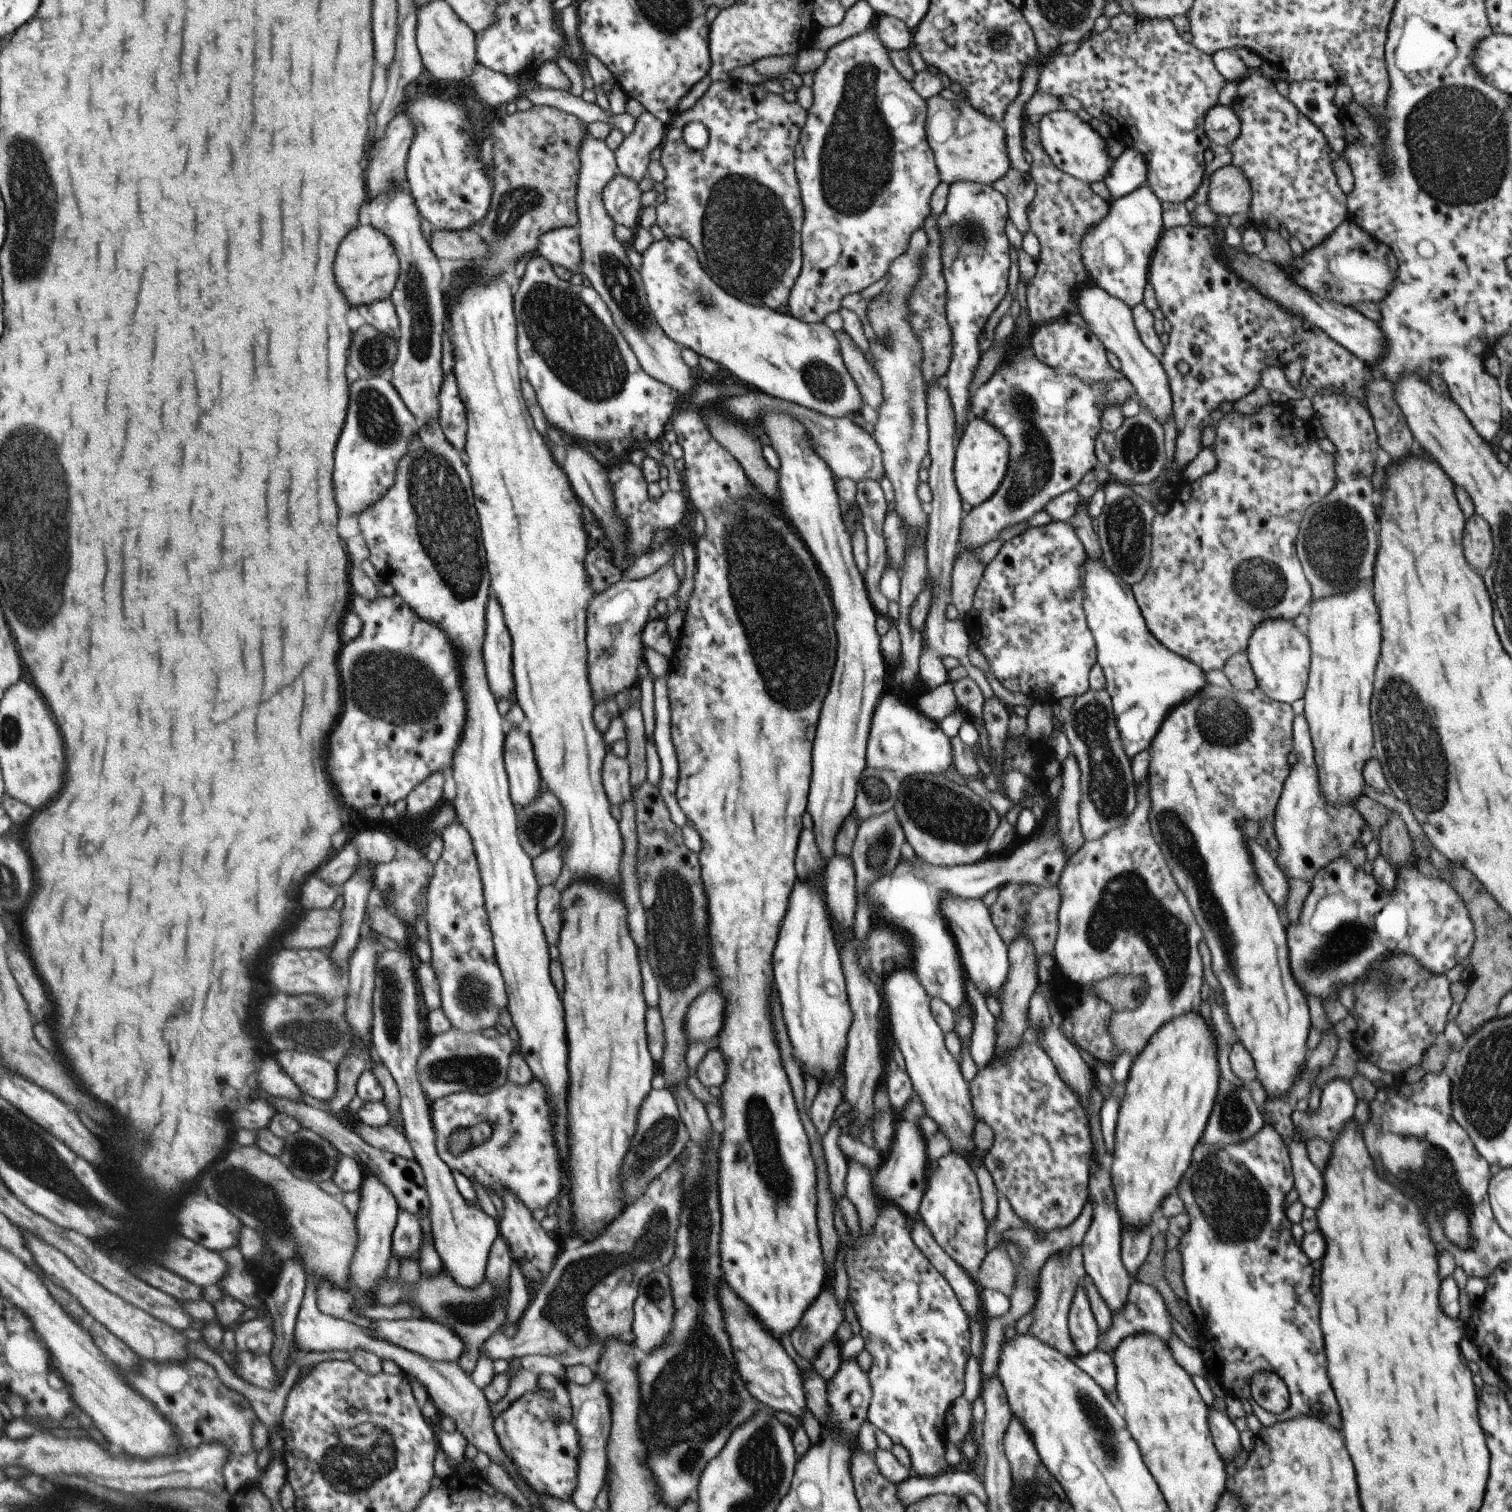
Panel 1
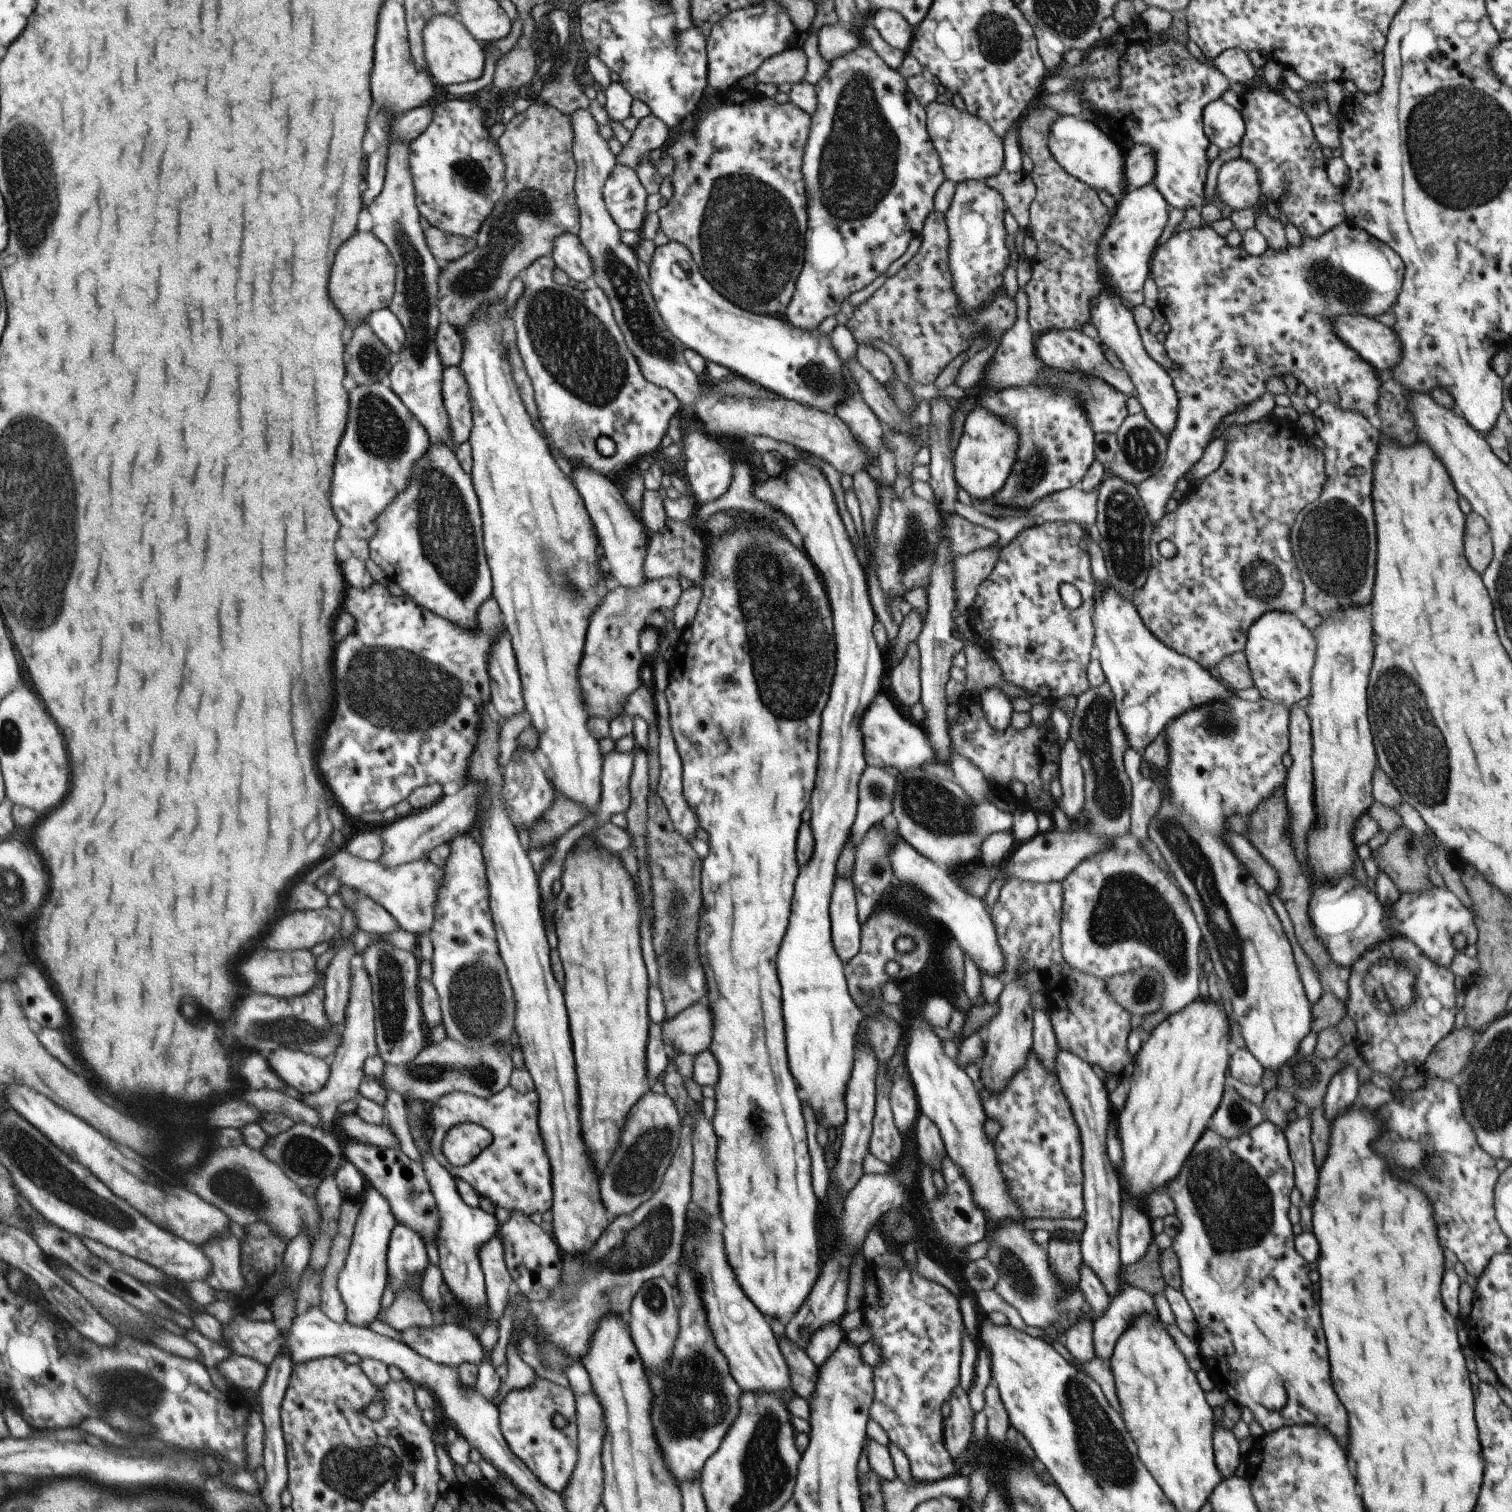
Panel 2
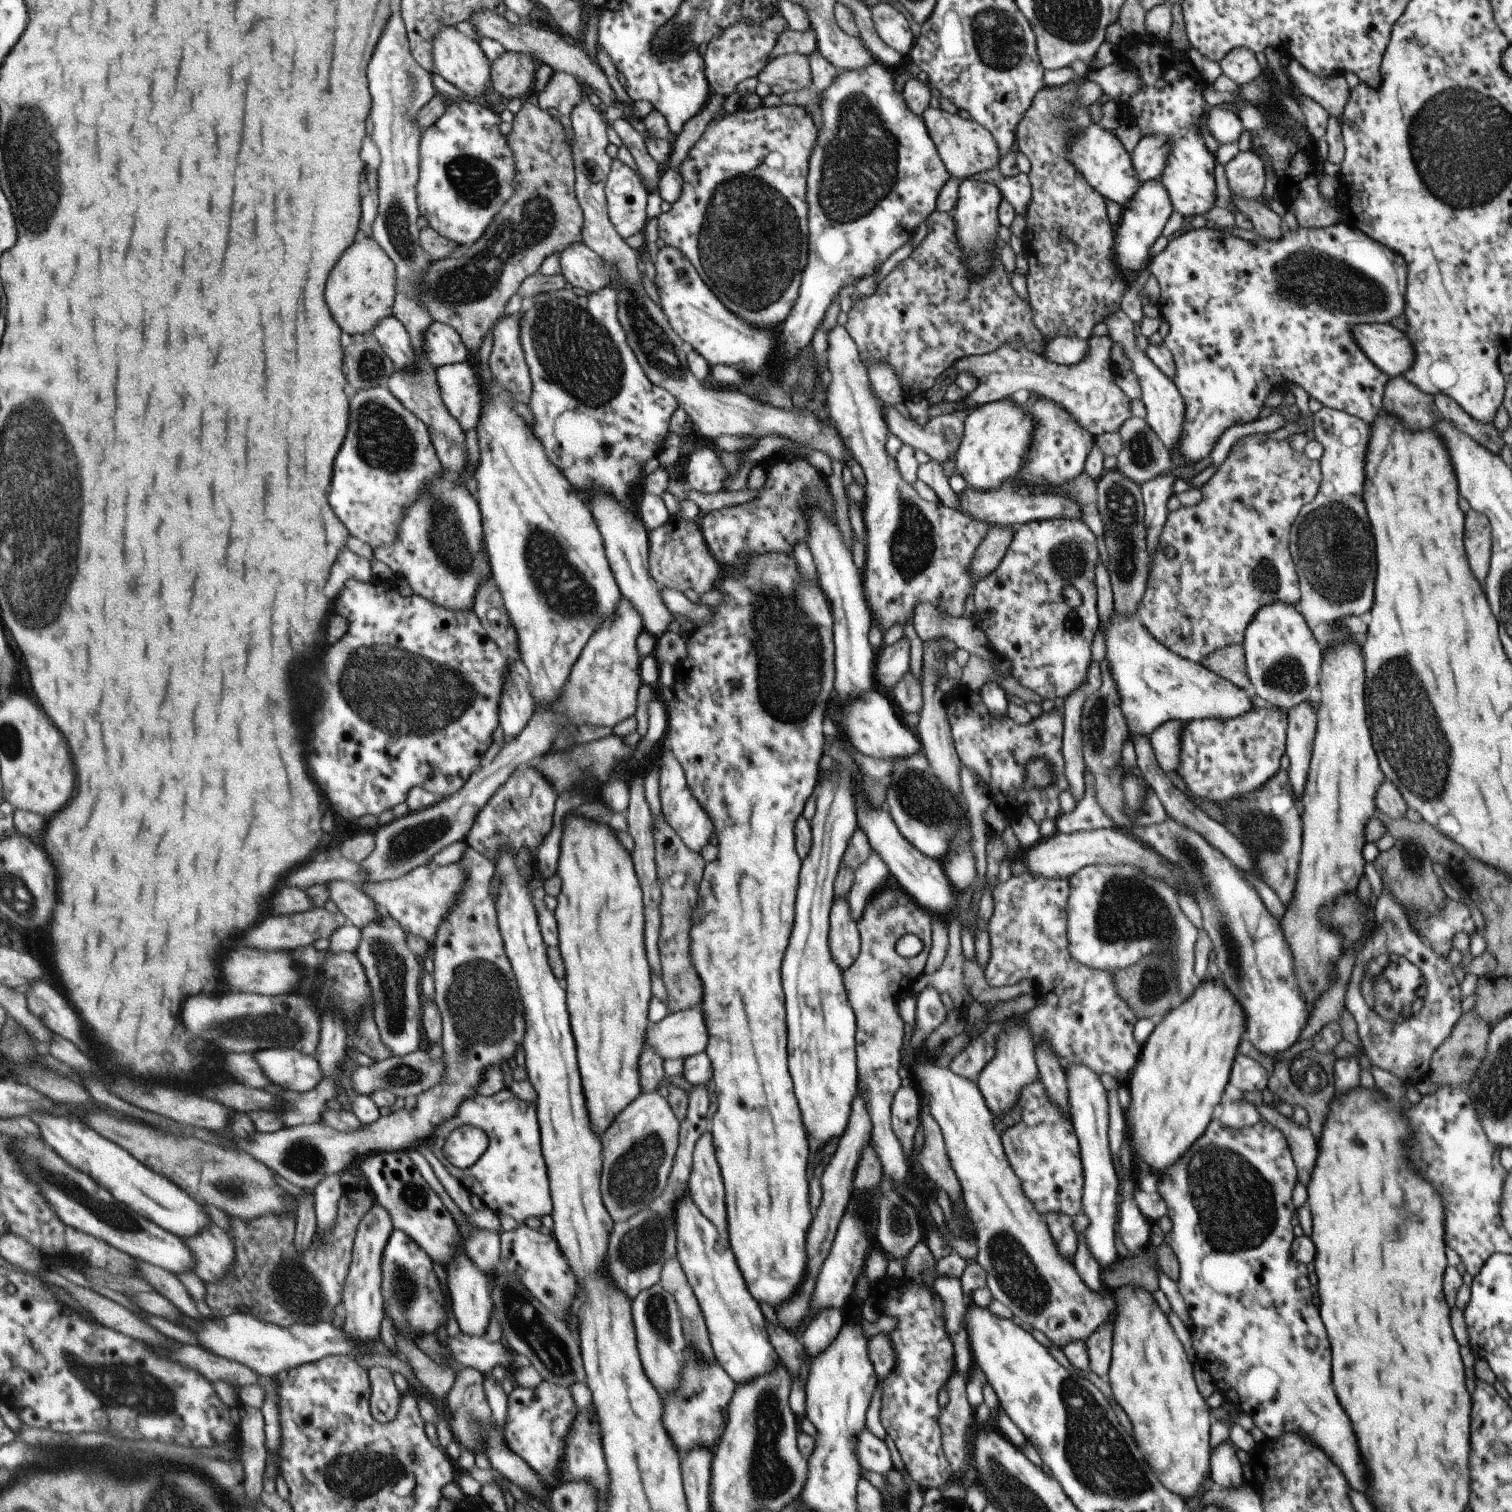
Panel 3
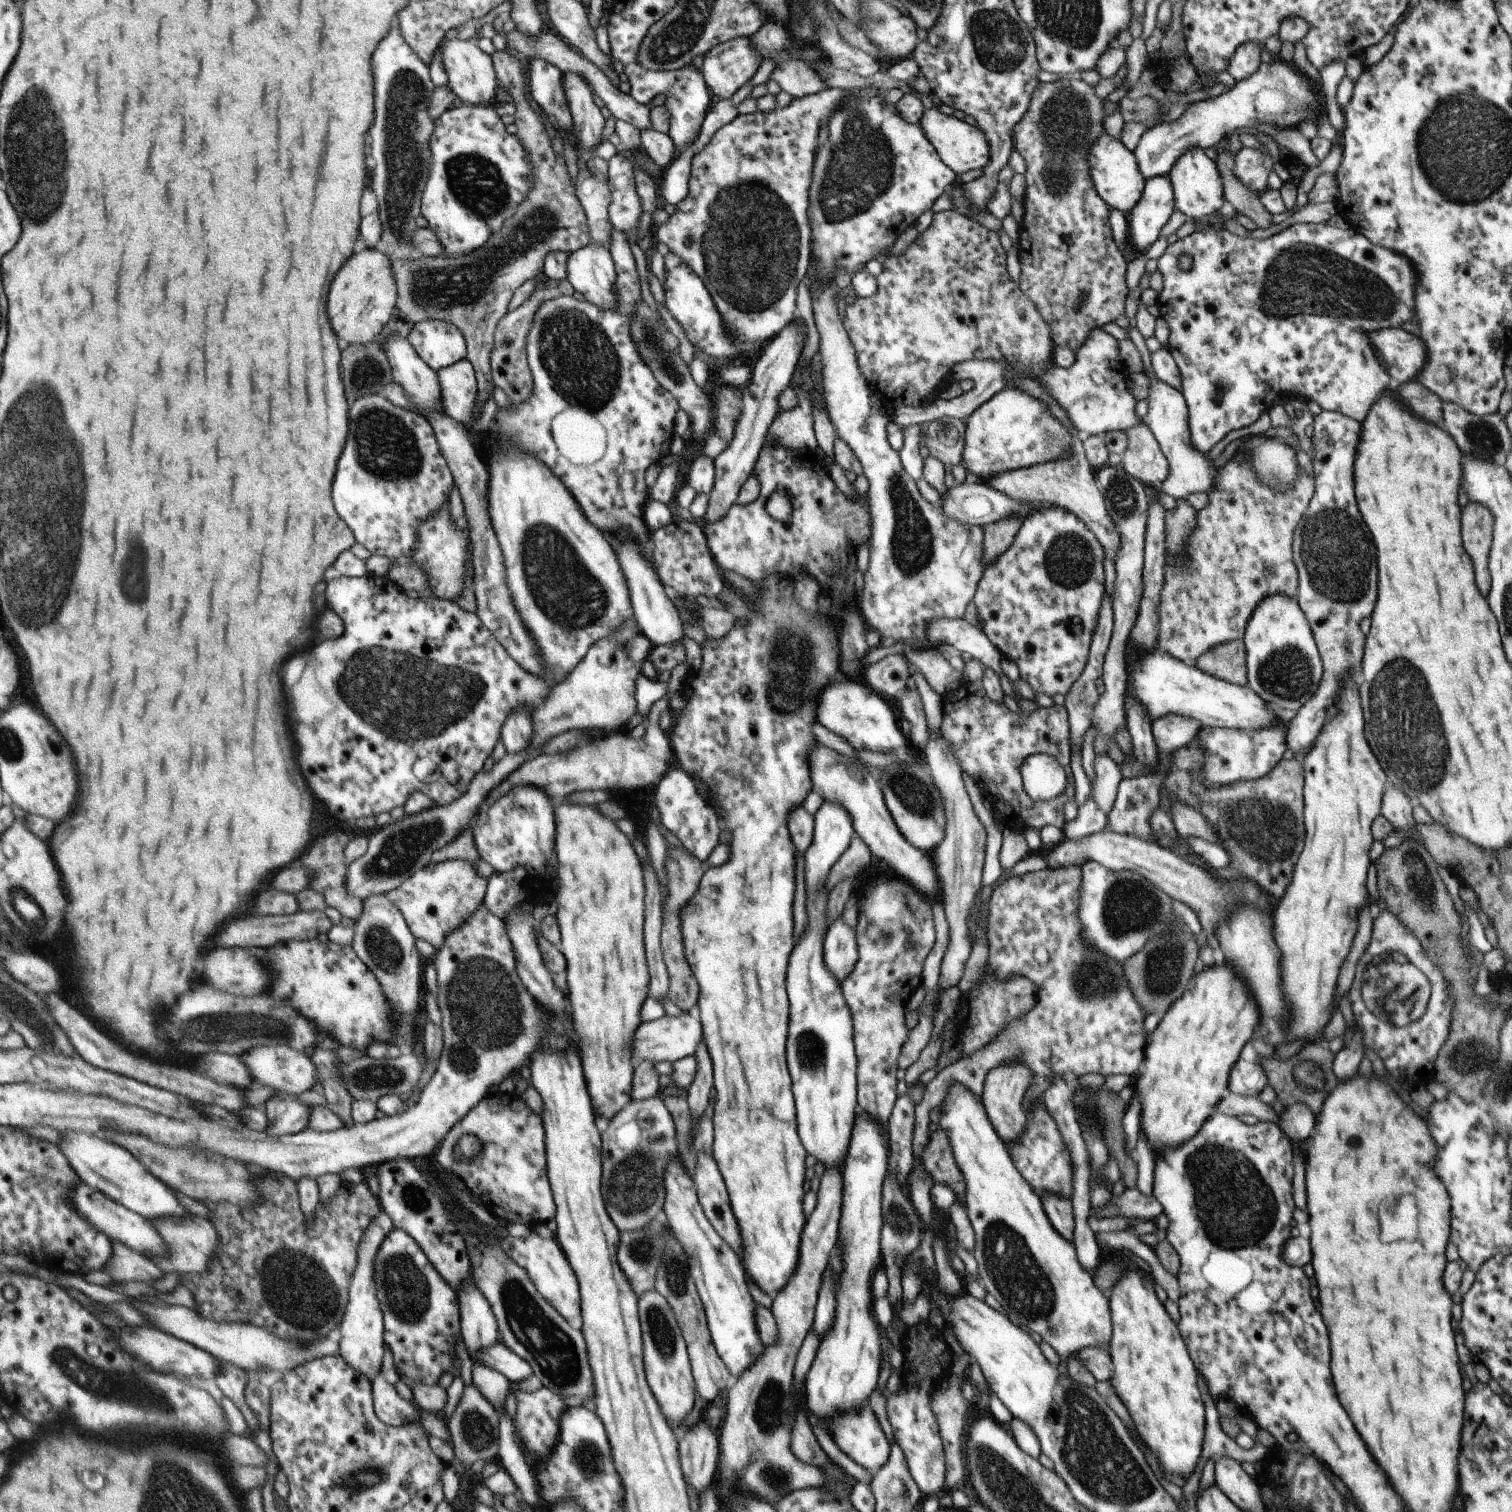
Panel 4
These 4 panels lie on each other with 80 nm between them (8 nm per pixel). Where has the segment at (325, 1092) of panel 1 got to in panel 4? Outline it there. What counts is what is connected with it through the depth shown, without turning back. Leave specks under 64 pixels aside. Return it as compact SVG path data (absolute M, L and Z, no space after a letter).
M285 1045L251 1048L249 1052L245 1052L241 1056L241 1060L245 1062L245 1066L249 1068L253 1080L259 1086L269 1086L269 1088L276 1089L281 1093L303 1094L307 1090L313 1090L313 1086L317 1084L317 1068L314 1060L310 1056L305 1056L303 1051L296 1051L294 1048Z

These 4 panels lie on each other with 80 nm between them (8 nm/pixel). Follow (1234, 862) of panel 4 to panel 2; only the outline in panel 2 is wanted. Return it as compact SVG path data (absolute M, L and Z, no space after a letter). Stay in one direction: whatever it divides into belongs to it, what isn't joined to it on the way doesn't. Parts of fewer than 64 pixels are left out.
M1279 785L1273 789L1273 792L1266 799L1260 800L1259 804L1246 816L1245 830L1243 836L1251 843L1252 847L1267 861L1267 864L1277 872L1277 886L1275 892L1279 896L1279 900L1283 902L1291 924L1293 924L1293 932L1295 938L1301 949L1307 957L1314 964L1315 971L1317 972L1317 979L1321 984L1323 990L1329 990L1335 997L1342 1001L1347 998L1347 982L1341 981L1338 977L1340 966L1337 966L1331 960L1322 942L1316 940L1314 937L1312 924L1309 924L1307 918L1307 900L1309 900L1309 884L1303 878L1301 870L1299 870L1299 862L1293 854L1292 838L1290 837L1290 830L1288 823L1290 822L1290 814L1288 813L1287 803L1284 797L1284 786Z

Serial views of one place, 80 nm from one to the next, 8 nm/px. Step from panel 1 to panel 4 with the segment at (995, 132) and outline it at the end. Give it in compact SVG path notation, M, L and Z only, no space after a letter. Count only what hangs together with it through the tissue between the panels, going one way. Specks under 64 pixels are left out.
M927 104L918 125L925 138L935 149L941 162L948 166L949 170L957 175L957 178L967 170L982 169L988 163L990 152L983 133L979 128L974 128L968 125L967 122L957 119L949 113L949 110L935 108Z

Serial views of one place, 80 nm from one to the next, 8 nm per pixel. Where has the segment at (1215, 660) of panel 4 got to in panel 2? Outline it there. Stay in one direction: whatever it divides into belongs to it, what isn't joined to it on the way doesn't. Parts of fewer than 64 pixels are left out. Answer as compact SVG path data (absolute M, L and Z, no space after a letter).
M1243 651L1223 655L1216 662L1214 674L1233 690L1247 690L1254 686Z

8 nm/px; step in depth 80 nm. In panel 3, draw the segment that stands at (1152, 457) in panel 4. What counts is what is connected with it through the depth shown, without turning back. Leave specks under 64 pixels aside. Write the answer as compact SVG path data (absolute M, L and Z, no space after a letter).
M1131 416L1117 432L1122 445L1115 470L1135 484L1166 475L1174 468L1168 450L1143 419Z

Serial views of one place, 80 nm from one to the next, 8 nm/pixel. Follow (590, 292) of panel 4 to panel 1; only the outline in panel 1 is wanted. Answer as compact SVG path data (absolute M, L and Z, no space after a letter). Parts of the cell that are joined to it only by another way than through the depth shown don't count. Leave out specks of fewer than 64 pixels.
M561 227L543 233L538 238L536 252L551 266L563 267L570 274L579 273L581 251L577 227Z

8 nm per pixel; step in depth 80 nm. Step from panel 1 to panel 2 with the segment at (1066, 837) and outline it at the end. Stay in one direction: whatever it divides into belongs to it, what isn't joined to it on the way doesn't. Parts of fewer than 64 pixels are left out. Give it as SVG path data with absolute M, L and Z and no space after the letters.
M1065 739L1058 750L1058 780L1061 787L1061 800L1057 801L1055 806L1061 808L1061 810L1072 820L1074 826L1074 820L1078 815L1078 812L1081 810L1084 803L1084 780L1082 768L1079 762L1079 749L1075 746L1075 743L1071 739Z

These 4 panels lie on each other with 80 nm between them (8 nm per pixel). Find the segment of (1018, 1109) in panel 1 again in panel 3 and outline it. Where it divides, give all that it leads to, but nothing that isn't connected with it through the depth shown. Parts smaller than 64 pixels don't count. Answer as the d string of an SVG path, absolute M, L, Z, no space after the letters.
M1038 1078L1022 1089L1016 1104L1022 1106L1019 1121L999 1135L1004 1155L1020 1180L1024 1195L1041 1216L1048 1212L1063 1212L1071 1217L1081 1213L1082 1166L1072 1124L1046 1097Z

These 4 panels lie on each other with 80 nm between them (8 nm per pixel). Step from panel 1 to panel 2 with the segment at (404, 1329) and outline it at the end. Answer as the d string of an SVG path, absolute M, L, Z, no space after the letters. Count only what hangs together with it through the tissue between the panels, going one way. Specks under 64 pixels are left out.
M463 1325L412 1326L399 1333L403 1342L415 1352L444 1366L458 1368L463 1363L478 1366L486 1359L486 1350L481 1346L478 1335Z

